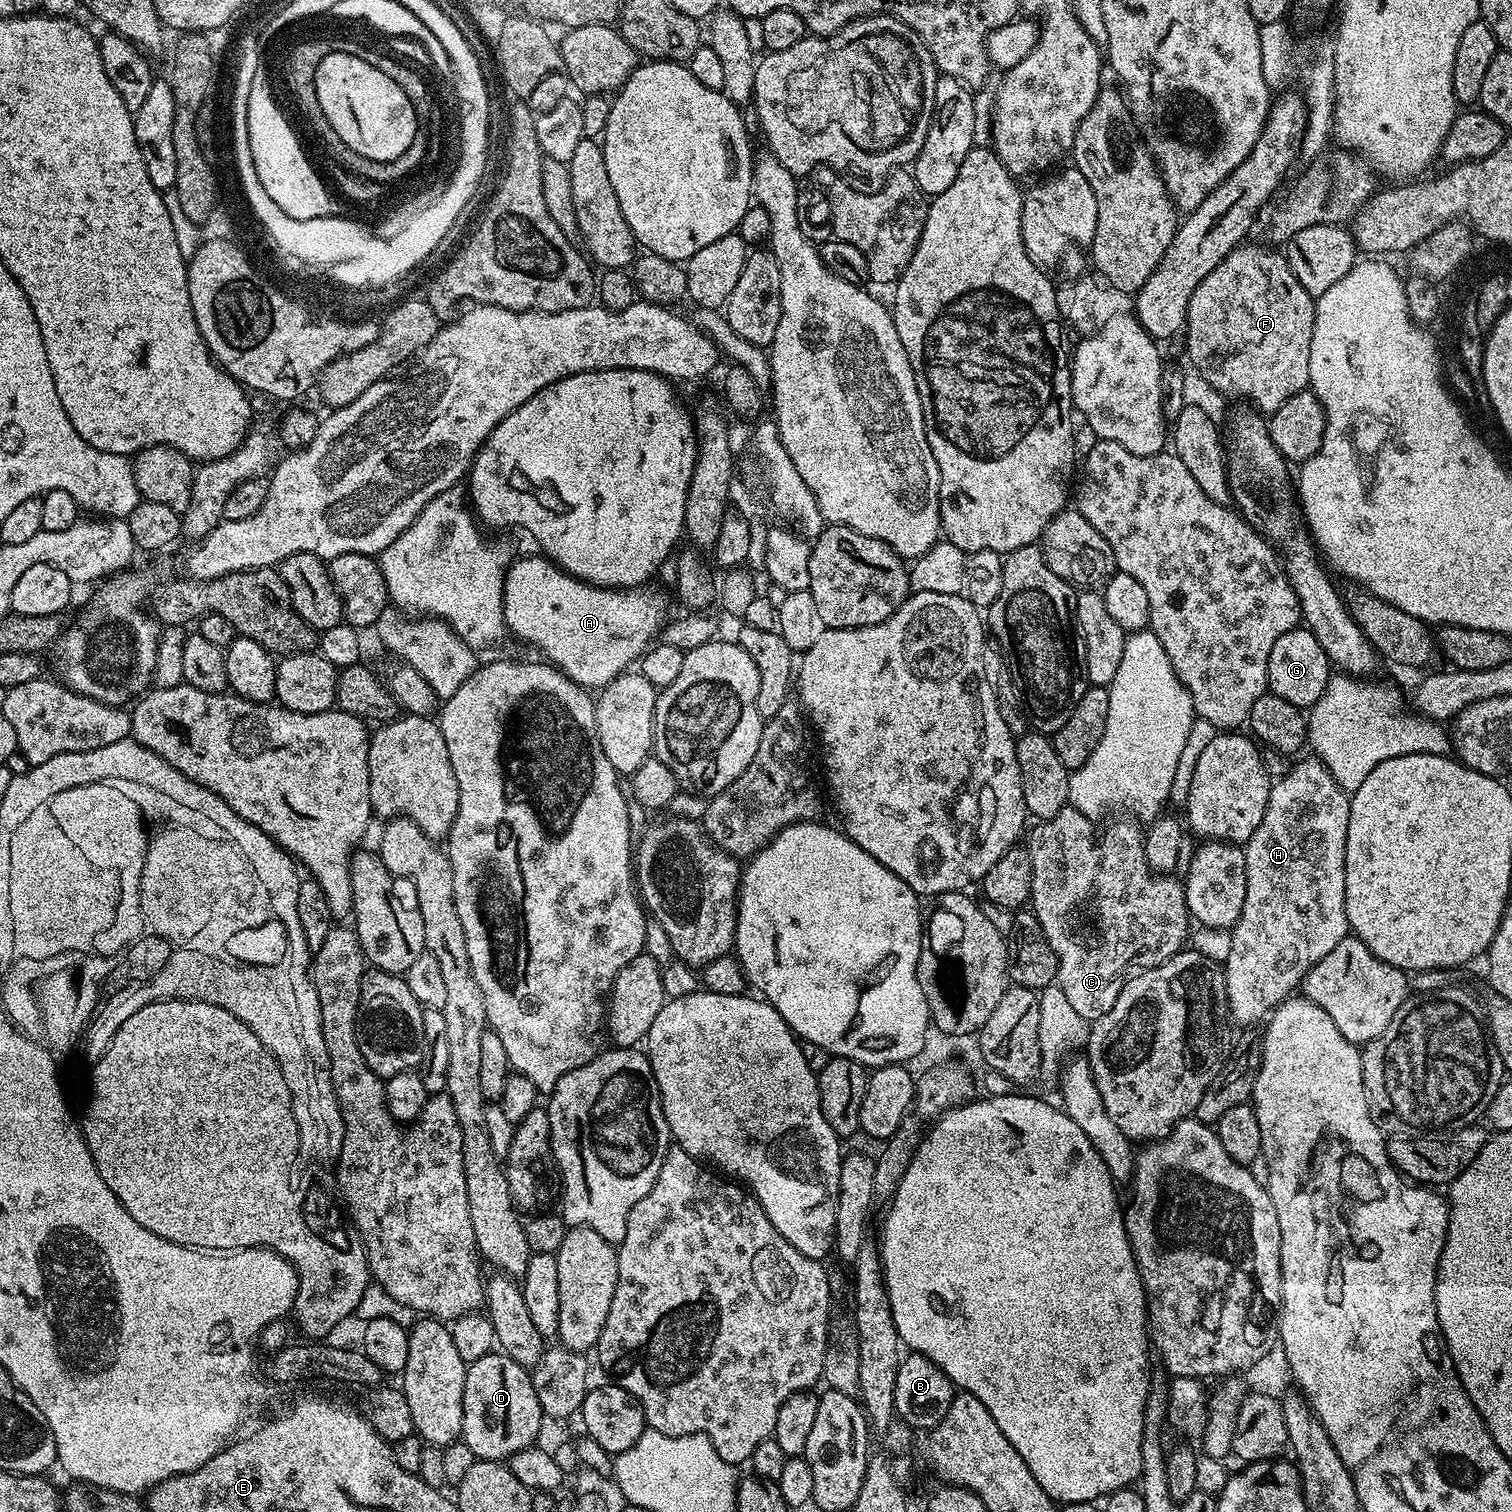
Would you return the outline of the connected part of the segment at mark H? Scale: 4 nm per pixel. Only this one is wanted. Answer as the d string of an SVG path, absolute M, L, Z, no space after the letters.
M1297 759L1288 769L1287 775L1273 783L1270 790L1270 798L1266 806L1266 814L1262 822L1258 822L1258 830L1243 845L1244 857L1246 858L1246 902L1242 902L1242 914L1238 918L1236 927L1231 929L1232 941L1228 944L1228 957L1222 960L1222 971L1226 982L1226 994L1228 995L1228 1010L1233 1021L1240 1024L1259 1025L1273 1010L1280 1007L1285 1000L1293 995L1292 992L1301 987L1304 976L1317 962L1338 942L1342 942L1344 936L1349 935L1350 929L1346 918L1346 834L1348 833L1348 819L1350 818L1349 793L1343 792L1334 782L1330 770L1319 759Z

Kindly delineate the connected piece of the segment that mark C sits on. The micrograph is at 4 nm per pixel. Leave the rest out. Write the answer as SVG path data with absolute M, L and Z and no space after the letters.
M1069 806L1054 814L1054 818L1033 823L1032 833L1031 828L1027 833L1030 866L1034 866L1030 908L1036 911L1035 923L1044 931L1058 958L1056 980L1062 994L1066 994L1076 1013L1089 1022L1110 1014L1110 1006L1118 1002L1118 994L1122 994L1129 974L1165 964L1187 945L1184 943L1188 940L1190 917L1183 883L1175 880L1175 875L1153 872L1146 862L1141 827L1132 824L1116 824L1104 840L1096 841L1093 821Z

